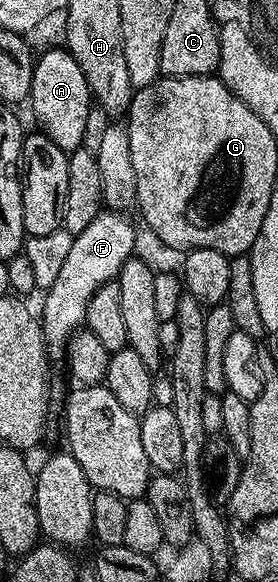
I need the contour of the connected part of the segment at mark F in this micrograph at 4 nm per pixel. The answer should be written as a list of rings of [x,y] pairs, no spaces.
[[[101,209],[98,217],[72,237],[70,253],[58,273],[58,281],[47,288],[44,299],[44,315],[42,311],[42,326],[47,343],[49,356],[63,356],[66,344],[77,331],[84,327],[86,305],[90,305],[90,297],[104,283],[110,283],[119,275],[122,265],[133,258],[136,247],[136,227],[128,220],[127,214],[111,209]]]

